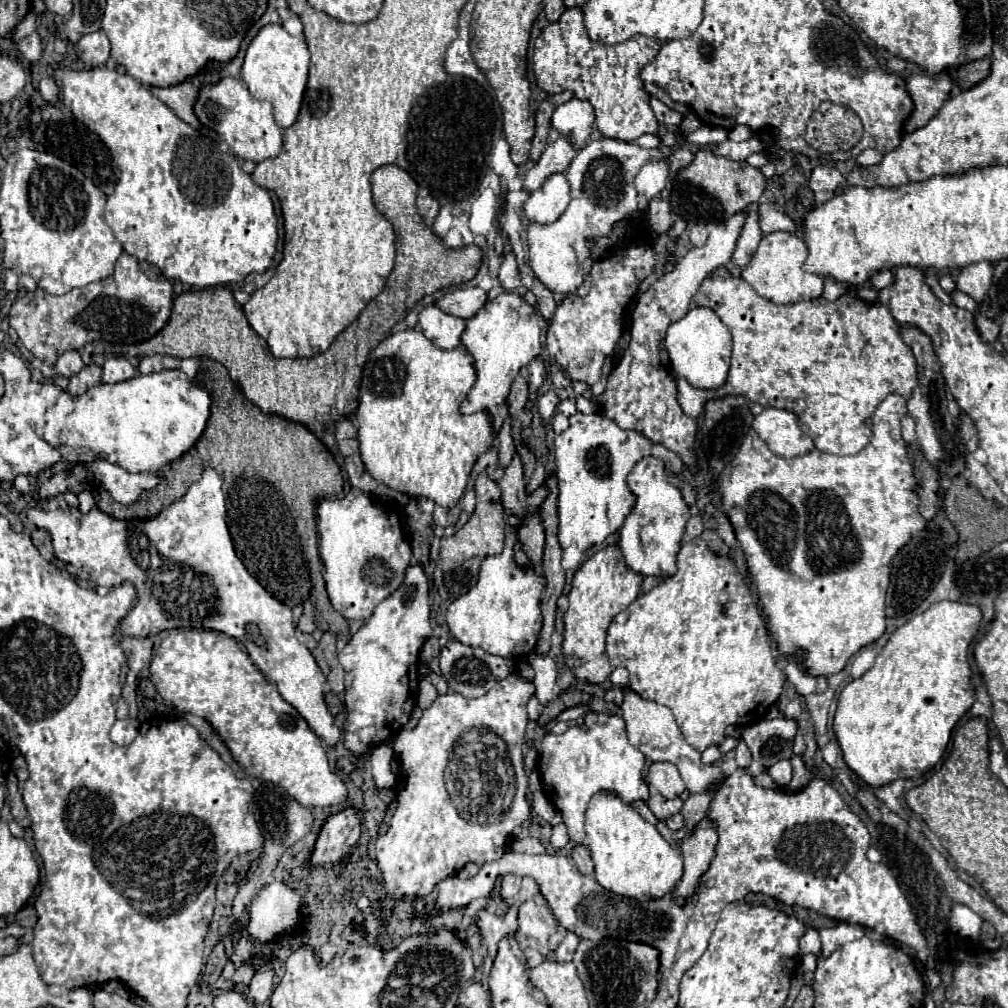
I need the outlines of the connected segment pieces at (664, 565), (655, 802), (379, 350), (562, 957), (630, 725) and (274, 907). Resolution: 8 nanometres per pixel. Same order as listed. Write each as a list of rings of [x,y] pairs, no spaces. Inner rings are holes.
[[[642,458],[630,472],[628,486],[636,494],[636,506],[626,516],[618,542],[626,564],[644,576],[672,576],[676,572],[676,554],[680,550],[680,540],[690,518],[690,510],[684,504],[680,490],[668,482],[664,462],[658,458]]]
[[[652,794],[646,804],[648,804],[648,808],[654,812],[654,816],[656,816],[658,820],[666,820],[666,818],[670,818],[672,814],[676,814],[676,812],[682,810],[682,800],[680,800],[680,798],[668,800],[668,798],[660,796],[660,794]]]
[[[404,330],[384,338],[370,354],[360,382],[358,408],[354,414],[358,426],[360,458],[374,480],[392,490],[416,498],[430,498],[442,508],[452,508],[464,494],[476,458],[494,446],[492,416],[478,412],[472,416],[460,414],[460,402],[470,392],[476,380],[472,356],[466,348],[440,350],[422,332]]]
[[[568,932],[566,938],[558,944],[558,948],[552,950],[550,954],[546,954],[544,958],[548,960],[548,956],[550,956],[550,960],[554,960],[554,962],[570,962],[572,956],[574,956],[574,950],[578,946],[578,942],[580,942],[580,938],[574,932]]]
[[[630,688],[624,690],[624,702],[620,706],[620,714],[626,722],[626,734],[630,736],[630,744],[636,746],[638,750],[644,752],[644,756],[652,762],[672,762],[678,770],[680,770],[680,776],[682,780],[686,782],[686,788],[690,792],[704,792],[704,790],[710,790],[714,788],[712,782],[718,782],[724,778],[724,772],[722,768],[712,768],[714,764],[704,764],[700,760],[700,752],[694,750],[690,744],[686,744],[670,708],[662,706],[662,704],[656,704],[652,700],[644,700],[640,698],[636,692],[632,692]]]
[[[274,882],[250,902],[250,924],[248,930],[260,942],[270,942],[278,934],[300,928],[300,896],[296,890]]]

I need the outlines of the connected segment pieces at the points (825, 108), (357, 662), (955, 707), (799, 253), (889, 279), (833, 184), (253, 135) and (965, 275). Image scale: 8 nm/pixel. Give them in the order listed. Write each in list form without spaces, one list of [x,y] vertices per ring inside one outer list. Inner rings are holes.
[[[822,102],[818,110],[814,110],[806,130],[806,142],[818,152],[852,150],[852,146],[858,144],[860,138],[860,118],[850,112],[850,108],[830,102]]]
[[[410,566],[402,586],[378,604],[366,624],[338,652],[346,672],[344,704],[348,716],[344,732],[348,734],[354,728],[352,732],[358,734],[362,746],[366,728],[402,728],[408,722],[418,696],[418,654],[430,634],[428,582],[420,566]],[[360,728],[364,730],[360,732]]]
[[[942,600],[942,602],[936,602],[932,604],[924,614],[918,614],[916,618],[912,618],[910,622],[906,622],[904,626],[896,628],[894,634],[890,636],[888,644],[882,648],[882,652],[878,654],[874,666],[858,680],[852,680],[848,686],[844,686],[844,690],[840,692],[838,696],[838,706],[836,706],[836,714],[834,714],[834,734],[836,734],[836,740],[838,740],[838,746],[842,750],[842,756],[844,756],[844,762],[848,764],[848,768],[860,776],[866,784],[870,784],[872,788],[880,788],[880,786],[886,786],[898,778],[920,778],[922,774],[926,774],[928,770],[932,770],[936,766],[936,762],[942,758],[942,754],[946,752],[946,746],[950,742],[950,736],[952,736],[952,728],[956,726],[956,722],[964,716],[966,710],[970,710],[970,706],[974,704],[976,696],[974,696],[974,688],[970,686],[970,666],[968,666],[968,658],[966,658],[966,652],[968,652],[968,646],[978,630],[978,624],[982,620],[982,612],[978,610],[978,606],[972,606],[972,604],[962,604],[962,602],[950,602],[950,600]]]
[[[772,232],[760,240],[758,250],[752,260],[742,268],[742,278],[764,298],[774,304],[796,304],[802,300],[812,300],[822,296],[824,280],[818,274],[808,274],[802,270],[802,264],[808,256],[804,240],[796,238],[790,232]]]
[[[884,270],[884,272],[878,272],[872,276],[872,284],[876,288],[886,288],[894,282],[894,270]]]
[[[816,166],[810,176],[810,190],[814,192],[816,202],[826,202],[834,196],[834,192],[844,184],[844,176],[834,166]]]
[[[242,68],[238,79],[224,78],[214,86],[202,88],[194,110],[204,126],[210,126],[220,132],[220,136],[228,142],[228,146],[238,158],[252,160],[258,164],[266,158],[276,158],[282,150],[282,130],[274,122],[272,106],[264,100],[256,100],[250,94],[246,82],[242,80]]]
[[[978,262],[978,264],[970,264],[960,270],[956,278],[956,288],[972,296],[980,304],[990,288],[990,280],[992,280],[992,264]]]

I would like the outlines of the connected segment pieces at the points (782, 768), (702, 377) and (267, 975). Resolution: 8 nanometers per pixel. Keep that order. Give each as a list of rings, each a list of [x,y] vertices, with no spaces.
[[[780,760],[778,764],[770,766],[768,774],[772,776],[772,780],[778,784],[778,786],[788,786],[790,784],[790,778],[792,778],[792,766],[790,766],[790,760]]]
[[[692,308],[682,320],[670,324],[666,334],[666,350],[670,354],[670,362],[674,374],[684,378],[694,388],[720,388],[726,382],[730,368],[730,352],[732,352],[732,336],[722,320],[710,308]]]
[[[264,970],[264,972],[256,972],[250,986],[248,986],[248,996],[254,1002],[266,1002],[272,994],[274,988],[274,970]]]

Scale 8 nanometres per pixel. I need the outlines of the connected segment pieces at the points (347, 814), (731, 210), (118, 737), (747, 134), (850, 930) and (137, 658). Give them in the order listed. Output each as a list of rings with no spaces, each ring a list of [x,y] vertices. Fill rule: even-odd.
[[[344,808],[342,812],[328,816],[316,838],[308,864],[324,866],[346,862],[350,850],[358,844],[362,834],[362,822],[358,814],[360,810],[356,808]]]
[[[702,148],[694,154],[694,160],[686,166],[680,168],[678,174],[672,180],[672,192],[670,192],[670,204],[674,208],[674,212],[684,218],[684,220],[692,220],[692,222],[724,222],[726,218],[730,218],[732,214],[746,210],[750,204],[758,202],[762,192],[766,188],[766,178],[758,168],[752,168],[748,162],[734,162],[728,160],[724,156],[716,156],[712,150]]]
[[[130,718],[116,720],[112,730],[110,730],[110,738],[122,746],[130,744],[136,736],[138,736],[138,722]]]
[[[736,126],[734,130],[728,132],[728,138],[734,140],[734,142],[744,142],[744,140],[752,138],[752,134],[754,134],[754,132],[752,132],[748,126]]]
[[[838,924],[832,928],[822,928],[820,930],[820,940],[822,940],[822,956],[830,956],[830,952],[838,950],[840,946],[858,940],[864,936],[864,928],[862,926],[854,926],[854,924]]]
[[[122,638],[120,642],[128,658],[128,678],[136,678],[138,672],[152,660],[152,640],[150,638]]]

